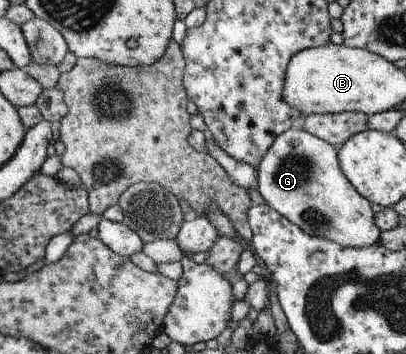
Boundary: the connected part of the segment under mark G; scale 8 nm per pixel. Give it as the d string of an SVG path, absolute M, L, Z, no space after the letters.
M289 128L281 135L277 135L255 169L256 190L263 197L263 201L281 217L291 221L301 231L305 231L307 235L335 241L341 247L367 247L379 242L378 235L381 231L375 225L374 213L371 211L369 202L353 189L351 183L341 173L337 161L337 149L329 143L303 131L303 128Z

